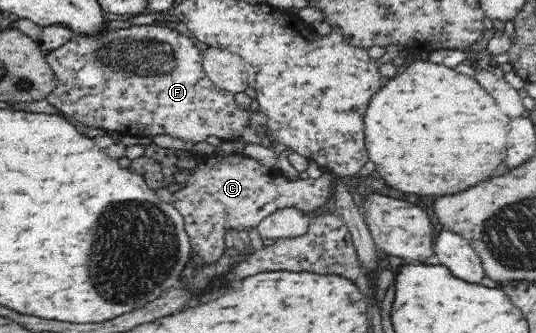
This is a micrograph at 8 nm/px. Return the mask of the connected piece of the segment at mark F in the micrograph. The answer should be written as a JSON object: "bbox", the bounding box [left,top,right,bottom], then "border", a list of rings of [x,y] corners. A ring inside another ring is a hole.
{"bbox":[44,24,281,151],"border":[[[123,24],[114,25],[111,29],[104,30],[102,34],[96,34],[91,36],[90,34],[77,34],[72,39],[67,40],[63,45],[60,45],[57,49],[50,49],[48,52],[44,52],[44,56],[47,58],[47,62],[51,65],[51,69],[54,71],[56,77],[58,77],[58,84],[56,88],[47,96],[48,104],[52,105],[56,110],[62,112],[68,116],[72,116],[82,122],[86,126],[93,126],[94,128],[101,128],[105,130],[116,131],[121,134],[130,136],[170,136],[170,138],[178,138],[178,140],[185,140],[190,144],[198,144],[198,142],[204,142],[214,136],[219,138],[223,142],[240,142],[244,146],[264,146],[279,151],[281,148],[280,142],[277,142],[272,129],[268,125],[254,125],[252,124],[252,108],[243,108],[238,105],[235,100],[235,93],[219,89],[205,74],[203,67],[203,58],[205,53],[196,47],[196,44],[191,40],[189,34],[180,34],[171,27],[162,27],[159,24],[153,24],[151,26],[127,26]],[[269,136],[269,141],[272,145],[266,144],[264,138]]]}

